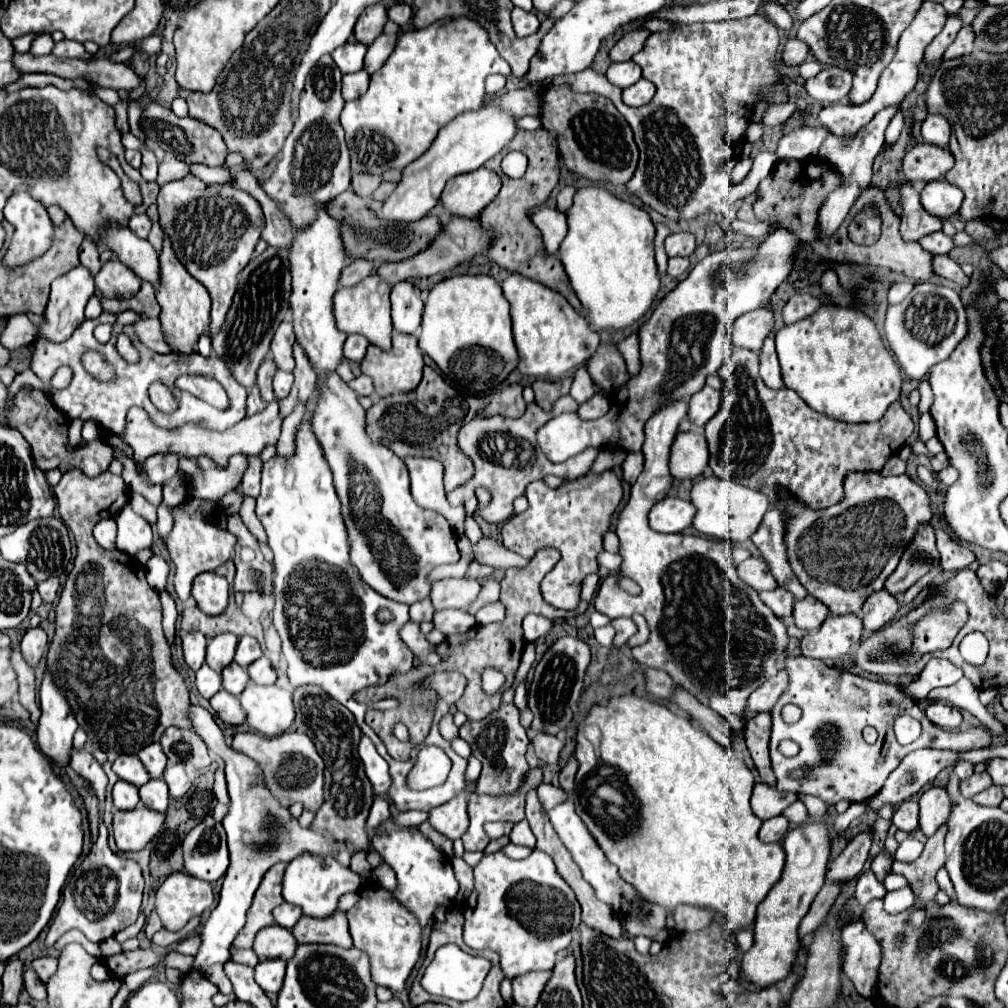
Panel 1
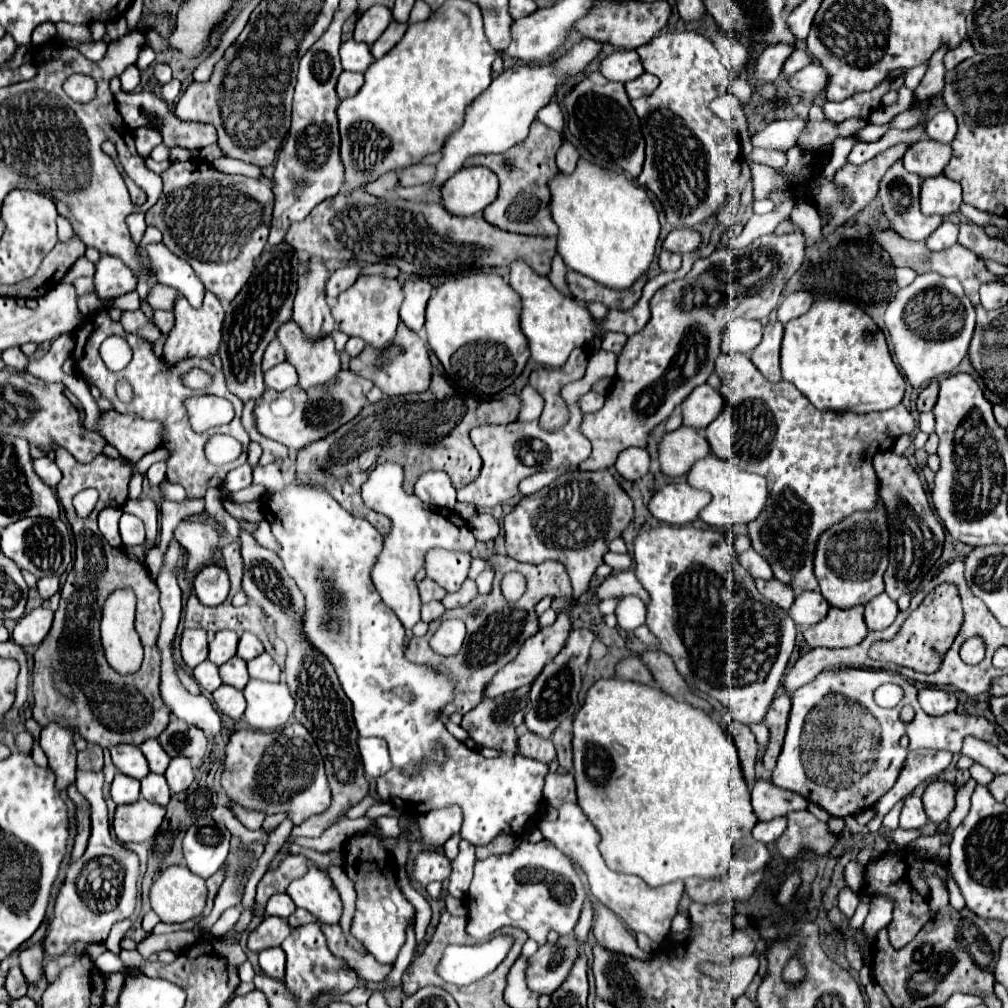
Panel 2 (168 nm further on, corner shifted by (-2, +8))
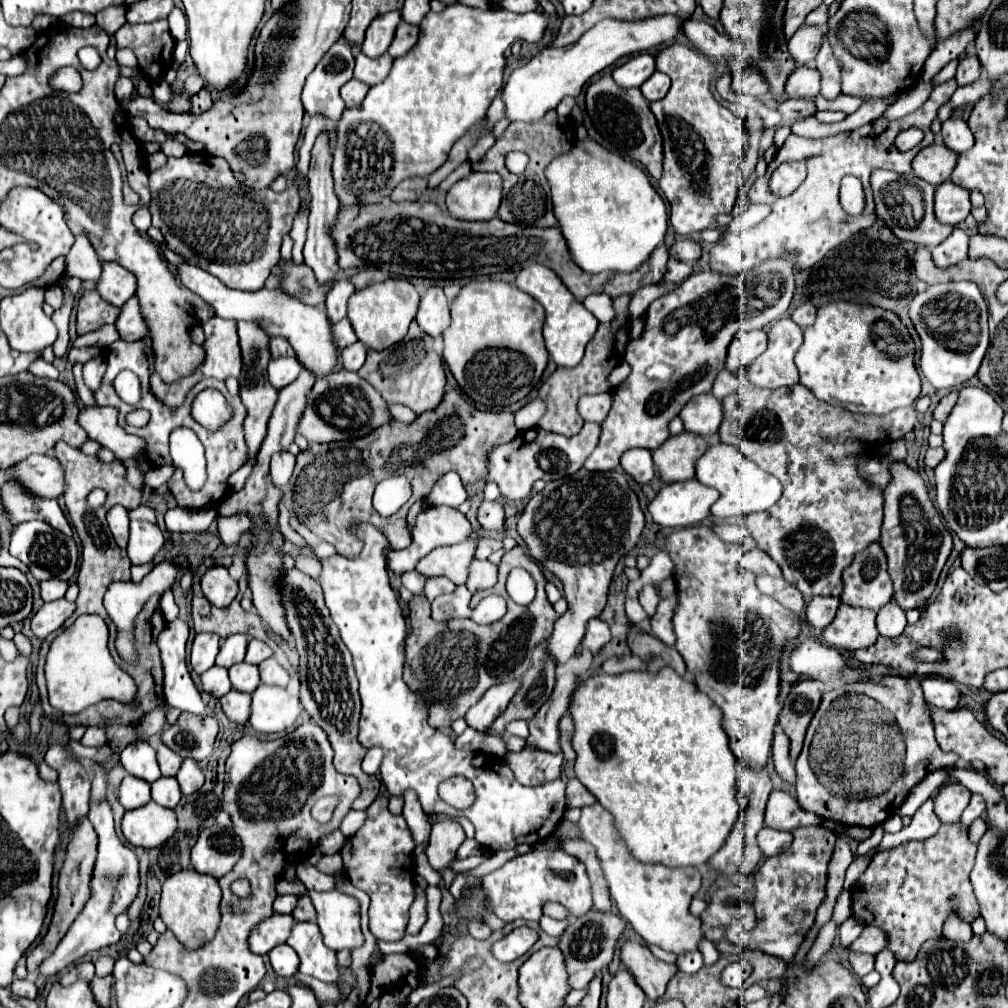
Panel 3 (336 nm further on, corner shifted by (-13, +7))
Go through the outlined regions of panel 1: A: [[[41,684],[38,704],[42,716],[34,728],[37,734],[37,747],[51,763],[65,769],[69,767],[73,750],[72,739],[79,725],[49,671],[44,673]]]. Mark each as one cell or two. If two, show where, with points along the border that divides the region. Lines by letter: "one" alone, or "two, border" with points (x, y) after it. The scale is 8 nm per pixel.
A: one

